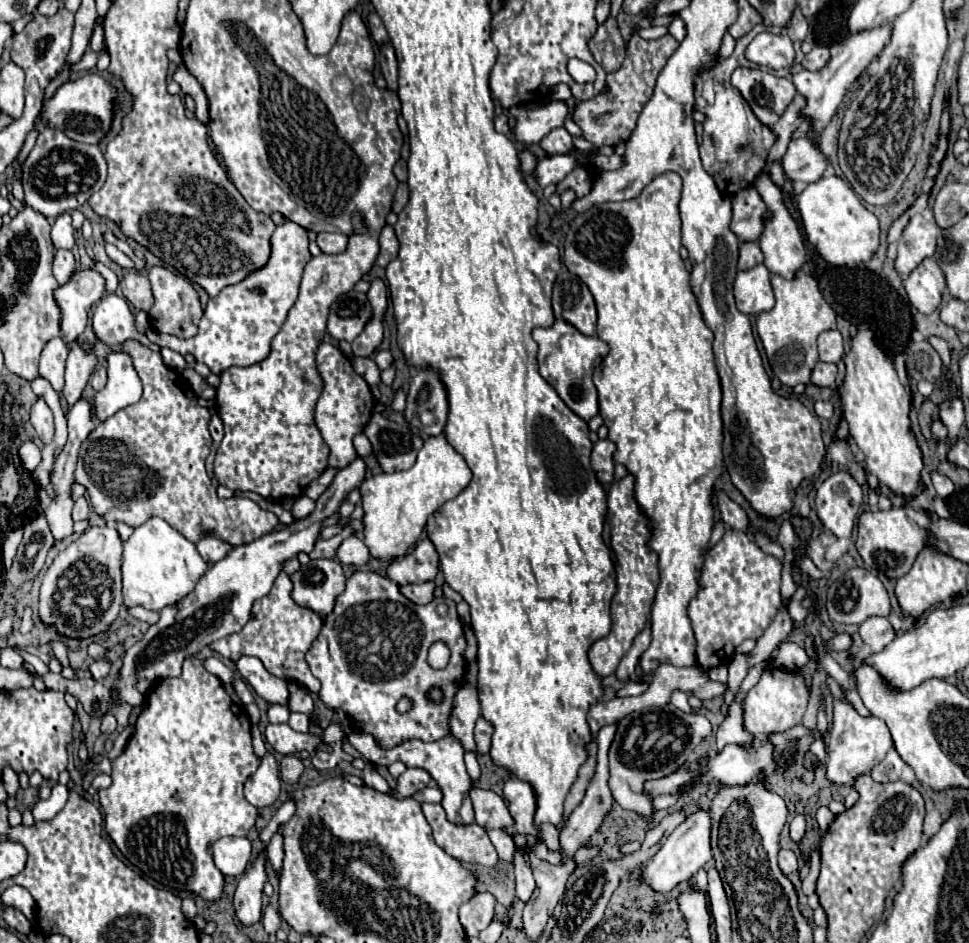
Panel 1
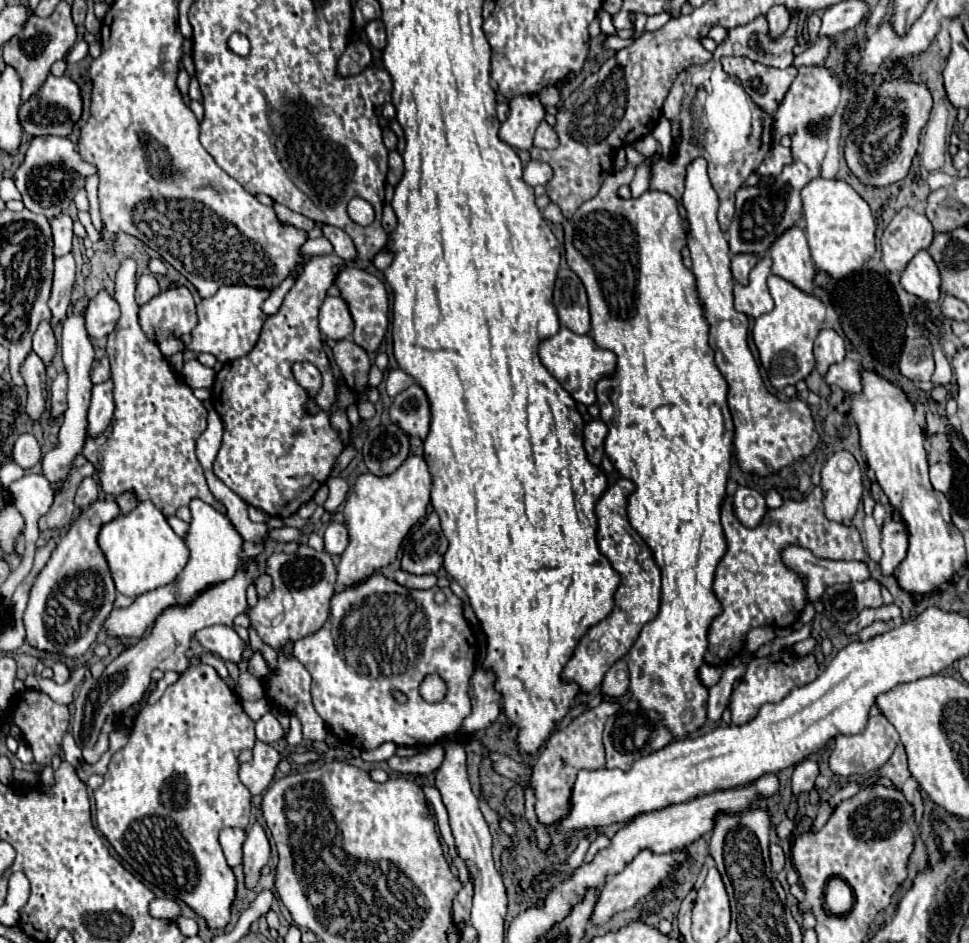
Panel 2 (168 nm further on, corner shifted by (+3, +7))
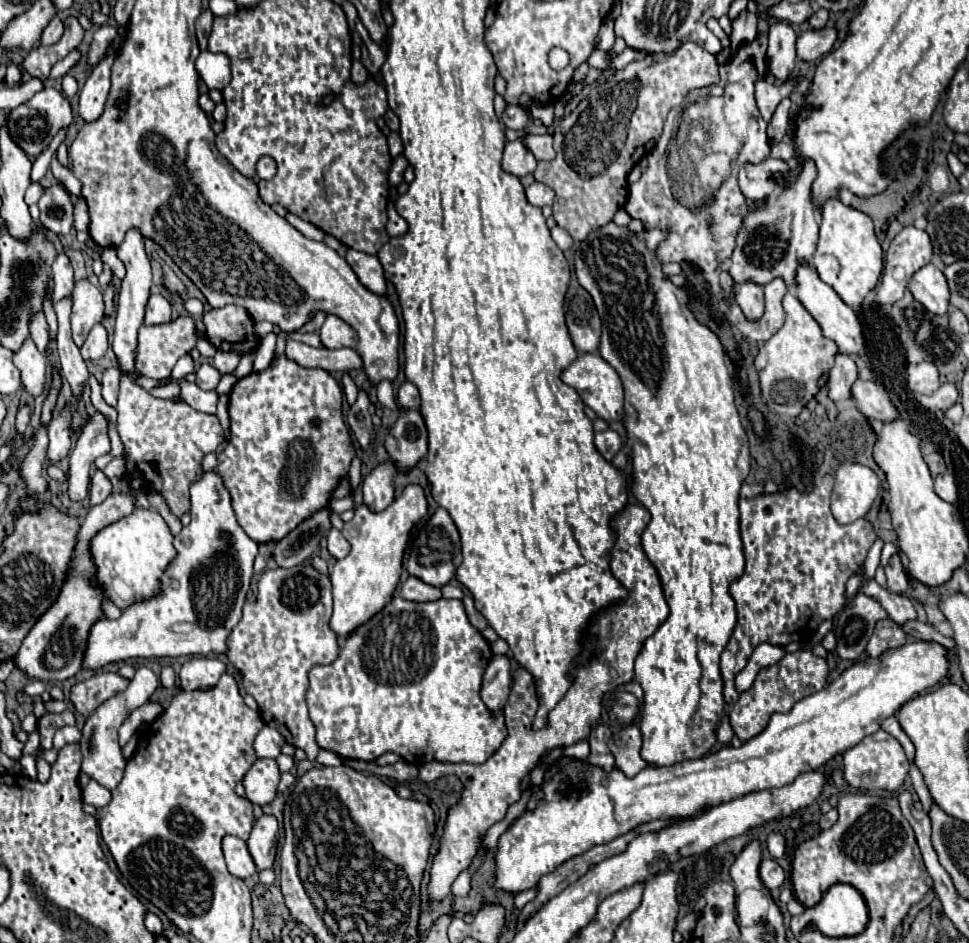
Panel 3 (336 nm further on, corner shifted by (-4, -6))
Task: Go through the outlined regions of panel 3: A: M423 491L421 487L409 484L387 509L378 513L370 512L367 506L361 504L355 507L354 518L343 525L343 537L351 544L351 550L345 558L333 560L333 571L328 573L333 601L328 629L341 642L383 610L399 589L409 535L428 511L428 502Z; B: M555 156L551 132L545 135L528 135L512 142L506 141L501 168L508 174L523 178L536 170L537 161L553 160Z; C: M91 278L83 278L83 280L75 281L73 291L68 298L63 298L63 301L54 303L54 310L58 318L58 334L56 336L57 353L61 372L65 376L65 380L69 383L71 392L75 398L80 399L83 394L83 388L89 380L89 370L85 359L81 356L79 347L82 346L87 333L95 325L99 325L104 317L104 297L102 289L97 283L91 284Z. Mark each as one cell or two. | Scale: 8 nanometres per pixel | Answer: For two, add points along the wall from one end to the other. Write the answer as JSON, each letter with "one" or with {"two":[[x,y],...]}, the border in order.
{"A":"one","B":{"two":[[523,138],[522,144],[538,160]]},"C":{"two":[[70,296],[69,326],[72,339],[78,347]]}}

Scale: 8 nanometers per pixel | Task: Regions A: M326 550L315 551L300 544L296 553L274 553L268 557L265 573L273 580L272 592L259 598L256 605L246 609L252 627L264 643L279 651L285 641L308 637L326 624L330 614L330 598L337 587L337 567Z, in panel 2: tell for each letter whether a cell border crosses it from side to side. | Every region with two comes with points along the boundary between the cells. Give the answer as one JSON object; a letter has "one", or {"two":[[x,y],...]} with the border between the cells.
{"A":"one"}

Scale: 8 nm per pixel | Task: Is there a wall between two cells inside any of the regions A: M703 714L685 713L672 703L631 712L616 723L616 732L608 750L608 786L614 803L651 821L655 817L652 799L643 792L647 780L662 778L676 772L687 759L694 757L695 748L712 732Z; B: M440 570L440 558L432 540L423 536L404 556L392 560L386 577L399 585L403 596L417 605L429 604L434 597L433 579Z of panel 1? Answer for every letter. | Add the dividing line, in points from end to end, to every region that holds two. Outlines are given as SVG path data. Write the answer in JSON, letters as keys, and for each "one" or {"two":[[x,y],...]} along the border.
{"A":"one","B":{"two":[[432,581],[404,583],[399,586]]}}

